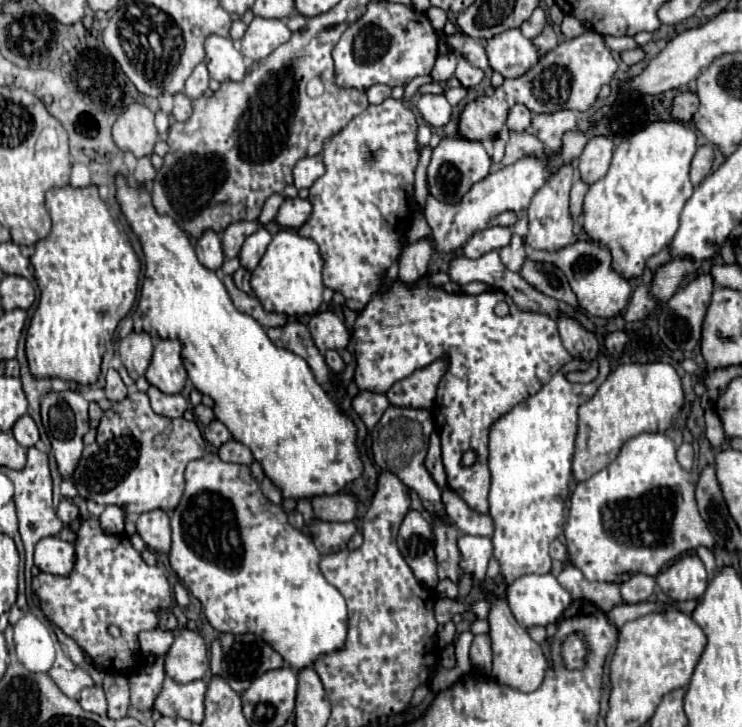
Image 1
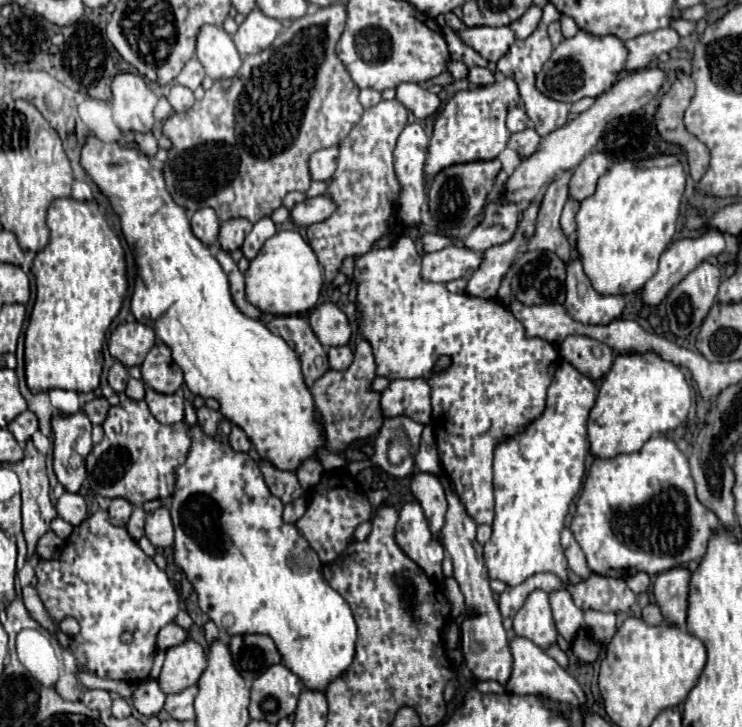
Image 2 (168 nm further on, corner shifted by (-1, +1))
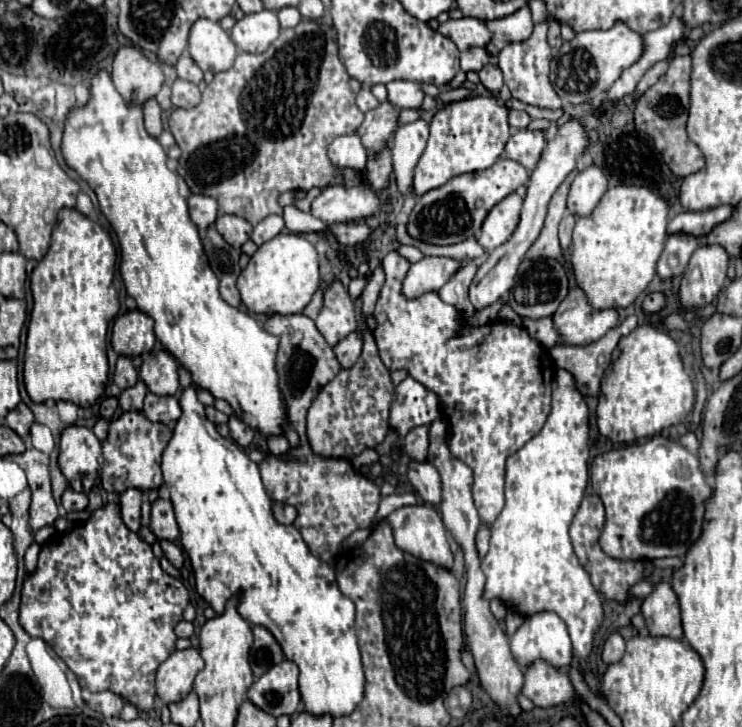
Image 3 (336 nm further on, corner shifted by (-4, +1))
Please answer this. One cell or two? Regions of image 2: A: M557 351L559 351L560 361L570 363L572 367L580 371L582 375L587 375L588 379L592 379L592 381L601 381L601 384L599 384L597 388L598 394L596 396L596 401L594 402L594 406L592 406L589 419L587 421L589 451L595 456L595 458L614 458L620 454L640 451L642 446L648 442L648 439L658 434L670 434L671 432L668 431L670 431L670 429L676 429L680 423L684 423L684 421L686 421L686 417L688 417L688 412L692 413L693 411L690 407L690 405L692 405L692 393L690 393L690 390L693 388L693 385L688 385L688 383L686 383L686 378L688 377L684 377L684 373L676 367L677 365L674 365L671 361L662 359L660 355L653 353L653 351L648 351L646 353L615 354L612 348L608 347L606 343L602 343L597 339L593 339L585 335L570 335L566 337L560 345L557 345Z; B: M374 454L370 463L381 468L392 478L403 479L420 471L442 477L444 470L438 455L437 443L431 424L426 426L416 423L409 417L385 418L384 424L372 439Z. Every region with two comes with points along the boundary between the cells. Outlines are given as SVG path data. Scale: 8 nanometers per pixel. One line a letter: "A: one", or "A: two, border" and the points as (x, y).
A: two, border (615, 354), (607, 373), (601, 380)
B: two, border (423, 426), (413, 459), (415, 470)

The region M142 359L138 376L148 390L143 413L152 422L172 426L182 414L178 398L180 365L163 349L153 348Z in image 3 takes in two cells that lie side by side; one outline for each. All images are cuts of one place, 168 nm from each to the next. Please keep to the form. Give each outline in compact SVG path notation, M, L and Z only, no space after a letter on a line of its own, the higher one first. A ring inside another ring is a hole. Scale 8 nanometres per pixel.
M163 349L144 354L138 376L150 393L160 396L178 395L180 388L179 369L175 357Z
M147 392L143 413L152 422L172 426L181 417L182 410L178 395L160 396Z

